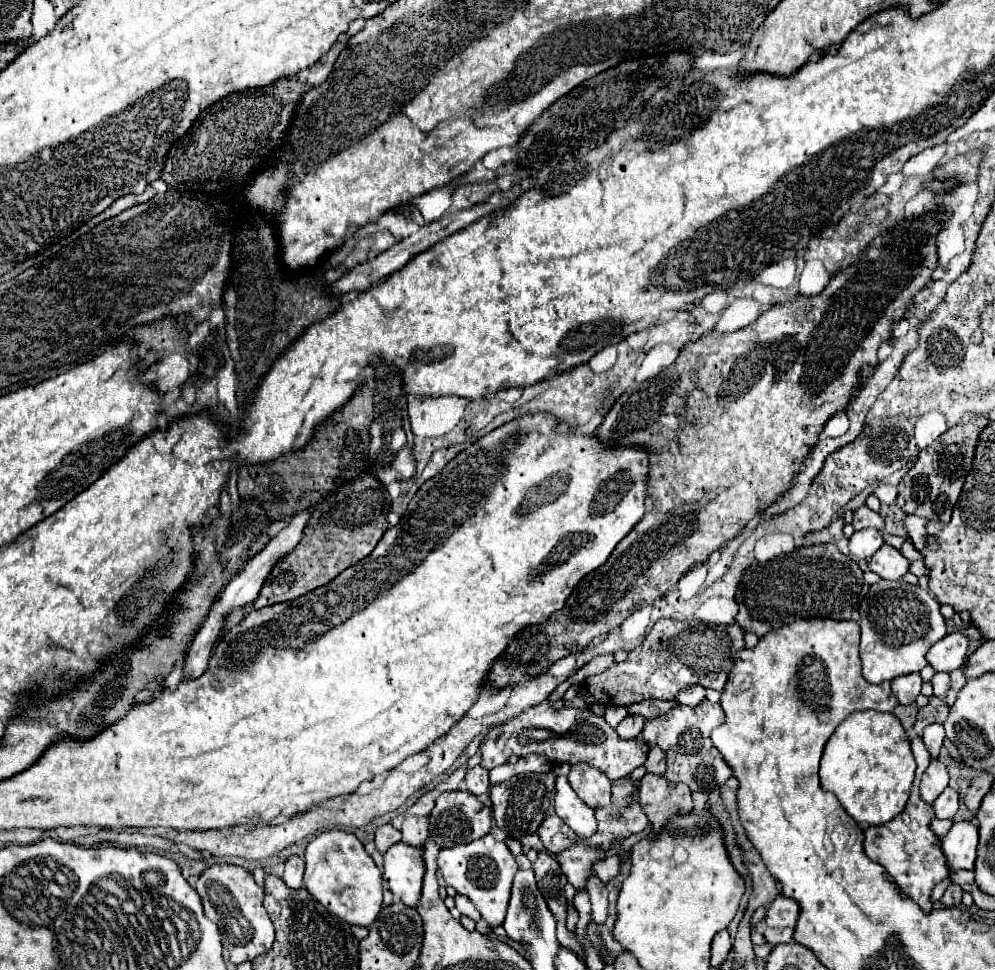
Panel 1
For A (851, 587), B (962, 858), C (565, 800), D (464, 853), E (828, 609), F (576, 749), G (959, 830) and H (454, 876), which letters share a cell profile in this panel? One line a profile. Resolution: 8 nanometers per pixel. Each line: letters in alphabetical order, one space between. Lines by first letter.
A E
B G
C
D H
F

